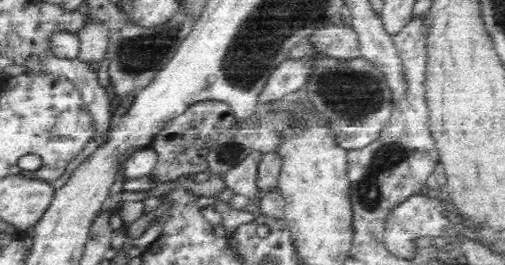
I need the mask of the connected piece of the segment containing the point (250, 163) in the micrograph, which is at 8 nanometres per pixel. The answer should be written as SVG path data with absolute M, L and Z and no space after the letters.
M252 148L237 165L225 172L223 179L227 185L226 188L230 189L234 195L243 194L258 201L260 191L256 190L254 185L254 172L262 153L264 150L261 148Z

